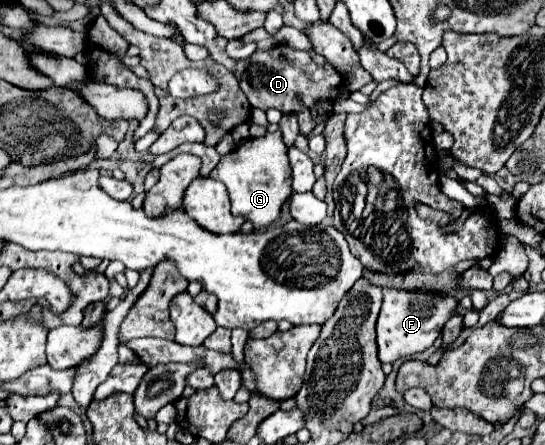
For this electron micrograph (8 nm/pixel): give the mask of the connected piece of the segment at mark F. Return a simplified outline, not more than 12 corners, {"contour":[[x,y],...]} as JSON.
{"contour":[[383,290],[379,360],[433,346],[457,298]]}

